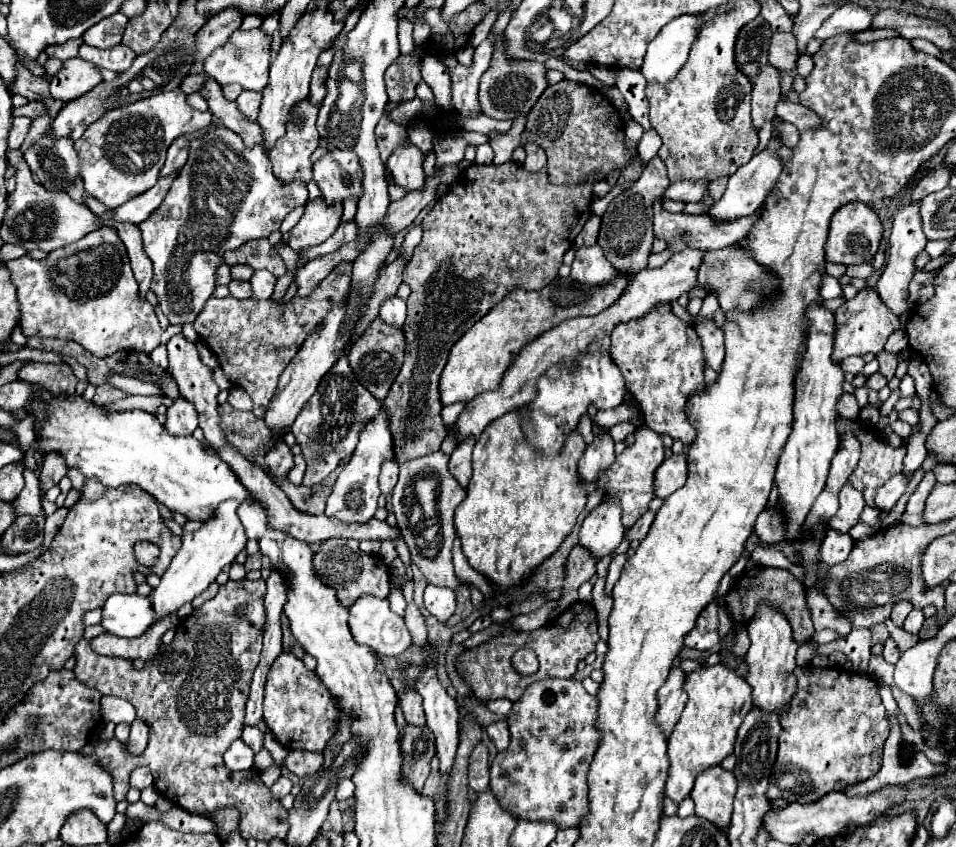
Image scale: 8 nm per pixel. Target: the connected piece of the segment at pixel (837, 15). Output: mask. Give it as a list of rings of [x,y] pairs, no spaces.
[[[846,2],[844,6],[838,8],[838,12],[834,12],[822,24],[822,28],[818,28],[814,38],[826,40],[840,32],[862,32],[870,26],[870,22],[872,22],[872,14],[866,8],[862,8],[860,4],[854,4],[854,2]]]

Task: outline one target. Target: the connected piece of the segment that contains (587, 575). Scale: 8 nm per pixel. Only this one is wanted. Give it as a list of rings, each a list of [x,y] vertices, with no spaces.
[[[576,546],[572,552],[570,552],[570,556],[568,556],[568,564],[566,564],[566,582],[564,582],[564,594],[562,594],[562,598],[560,598],[560,606],[558,606],[558,612],[556,612],[556,616],[560,614],[560,612],[564,612],[566,610],[566,606],[568,604],[572,604],[572,602],[576,602],[578,600],[578,586],[582,584],[582,582],[586,582],[586,580],[590,580],[592,576],[596,576],[596,562],[598,562],[598,558],[588,550],[588,548],[584,548],[584,546]]]

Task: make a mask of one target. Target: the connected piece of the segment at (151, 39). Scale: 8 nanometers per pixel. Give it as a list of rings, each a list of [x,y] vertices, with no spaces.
[[[148,4],[146,12],[128,22],[124,32],[124,44],[140,55],[154,48],[162,32],[172,24],[172,16],[166,4]]]

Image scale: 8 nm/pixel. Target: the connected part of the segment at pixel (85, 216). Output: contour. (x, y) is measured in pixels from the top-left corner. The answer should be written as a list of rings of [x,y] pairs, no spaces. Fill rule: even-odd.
[[[20,148],[6,150],[6,160],[8,166],[16,170],[16,190],[8,196],[8,210],[2,224],[2,238],[6,242],[20,244],[26,250],[40,248],[44,252],[52,252],[66,244],[78,242],[88,232],[100,228],[98,216],[94,216],[88,206],[72,200],[66,192],[48,192],[42,184],[36,184]]]

